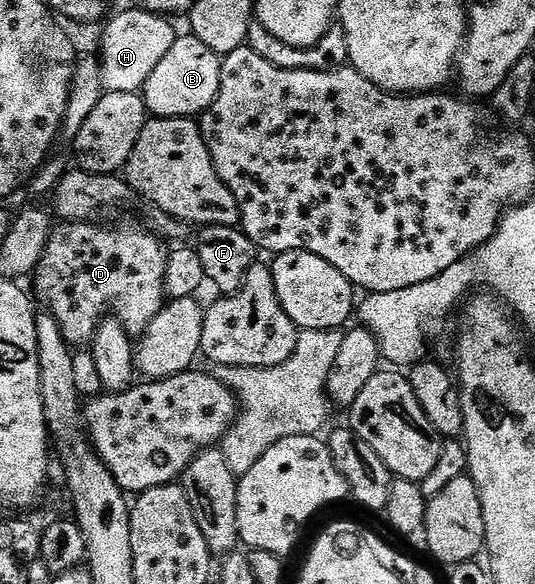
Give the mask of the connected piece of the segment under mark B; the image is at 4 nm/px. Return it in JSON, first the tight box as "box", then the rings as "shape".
{"box":[142,33,222,119],"shape":[[[190,33],[180,34],[175,40],[173,49],[165,53],[165,58],[153,69],[149,81],[145,81],[142,89],[143,104],[156,119],[190,119],[202,116],[209,110],[221,89],[222,58],[209,49],[209,45],[201,45]]]}

